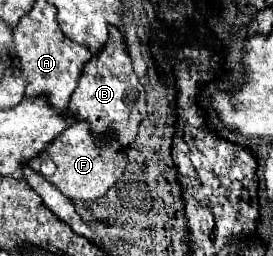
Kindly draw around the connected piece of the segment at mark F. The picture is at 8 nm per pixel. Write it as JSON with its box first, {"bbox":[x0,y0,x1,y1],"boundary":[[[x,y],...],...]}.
{"bbox":[28,122,130,200],"boundary":[[[74,122],[64,134],[60,134],[44,152],[40,152],[36,158],[28,160],[28,164],[50,180],[60,192],[64,192],[70,200],[96,200],[100,198],[110,186],[114,186],[128,164],[128,150],[130,148],[112,148],[112,136],[106,134],[98,140],[90,130],[88,122]]]}

